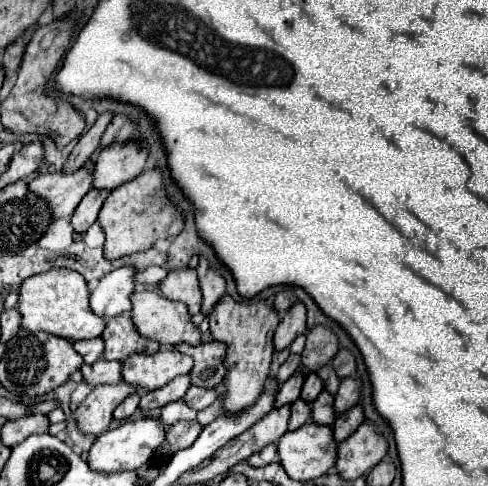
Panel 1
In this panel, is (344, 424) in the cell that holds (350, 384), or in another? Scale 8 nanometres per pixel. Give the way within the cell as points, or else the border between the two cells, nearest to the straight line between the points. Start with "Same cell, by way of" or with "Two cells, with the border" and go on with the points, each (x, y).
Two cells, with the border (336, 416), (343, 414), (345, 411), (348, 411), (349, 409), (352, 409), (353, 407), (355, 407), (355, 405), (358, 405), (359, 403)

